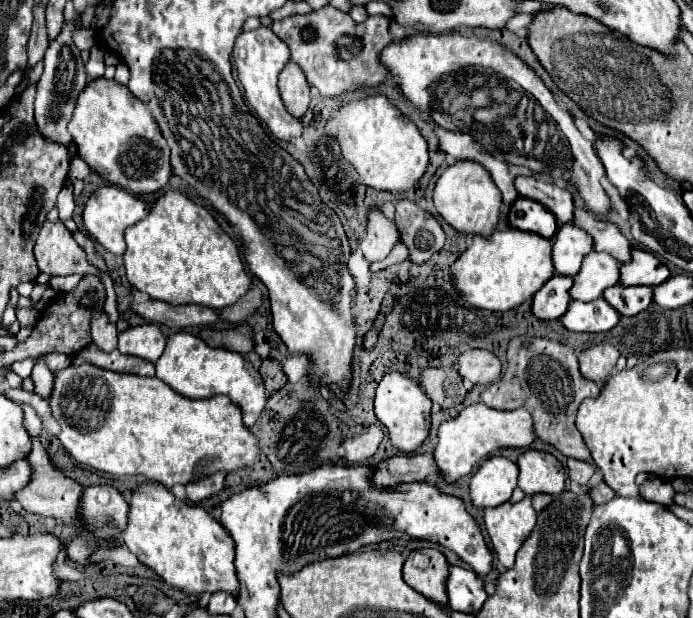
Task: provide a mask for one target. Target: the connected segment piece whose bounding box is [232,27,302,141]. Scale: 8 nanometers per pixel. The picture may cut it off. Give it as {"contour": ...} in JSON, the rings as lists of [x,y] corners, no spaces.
{"contour":[[[260,27],[256,31],[244,31],[238,37],[232,57],[234,57],[234,63],[238,67],[238,79],[244,87],[244,95],[246,95],[250,107],[266,123],[270,133],[282,141],[292,141],[292,139],[300,137],[302,135],[302,123],[300,123],[300,119],[296,119],[294,115],[290,115],[286,111],[286,107],[280,99],[278,87],[276,87],[280,71],[290,61],[288,45],[284,41],[276,39],[276,35],[272,35],[270,27]]]}

